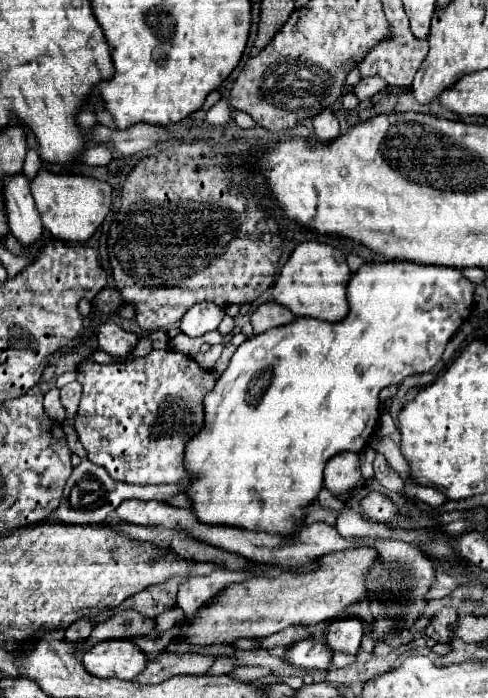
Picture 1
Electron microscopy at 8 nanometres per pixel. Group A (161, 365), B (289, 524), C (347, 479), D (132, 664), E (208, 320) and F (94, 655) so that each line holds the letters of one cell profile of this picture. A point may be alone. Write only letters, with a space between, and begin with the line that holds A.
A
B
C
D F
E

